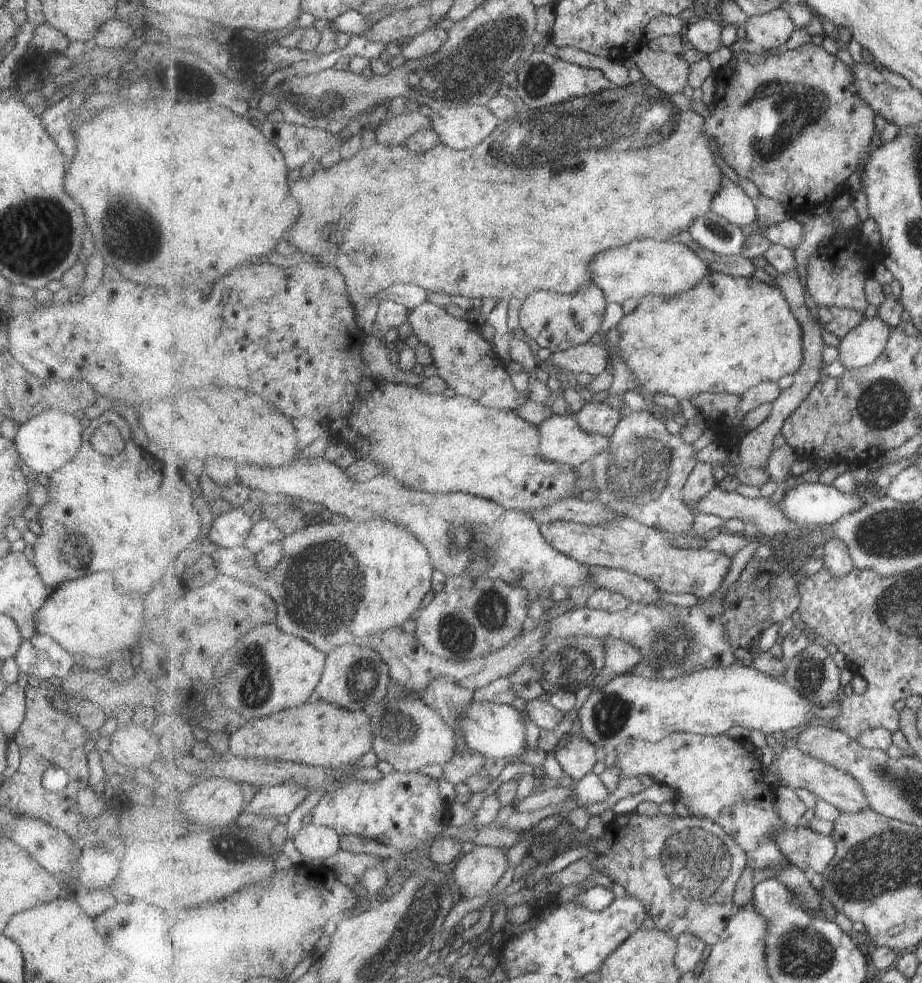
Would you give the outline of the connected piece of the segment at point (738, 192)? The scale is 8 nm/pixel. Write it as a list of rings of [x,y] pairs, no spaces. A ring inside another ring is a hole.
[[[725,176],[724,187],[713,200],[713,211],[736,226],[749,226],[755,230],[757,225],[757,208],[741,186]]]

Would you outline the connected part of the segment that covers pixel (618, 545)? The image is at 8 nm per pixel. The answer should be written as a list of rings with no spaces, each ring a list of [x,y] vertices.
[[[616,517],[601,524],[601,526],[586,526],[572,521],[559,520],[540,526],[545,539],[557,548],[558,552],[563,552],[567,556],[575,558],[581,564],[597,566],[601,568],[620,569],[632,574],[637,574],[645,578],[648,582],[653,582],[661,591],[673,595],[691,594],[698,600],[711,596],[719,586],[723,584],[725,576],[729,574],[731,562],[733,560],[725,554],[711,552],[705,549],[679,549],[672,544],[671,538],[651,526],[646,526],[630,517]]]

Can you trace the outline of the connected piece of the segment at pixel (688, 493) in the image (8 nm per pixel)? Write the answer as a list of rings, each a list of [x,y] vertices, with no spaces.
[[[697,462],[695,470],[689,476],[688,484],[684,488],[683,500],[690,508],[697,508],[699,502],[711,494],[718,485],[713,476],[713,466],[709,462]]]

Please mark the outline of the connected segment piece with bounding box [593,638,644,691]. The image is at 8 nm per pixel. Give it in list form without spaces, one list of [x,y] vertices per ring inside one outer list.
[[[604,638],[607,646],[607,666],[593,682],[593,691],[607,686],[611,679],[631,672],[633,666],[643,663],[643,652],[626,641],[617,638]]]

